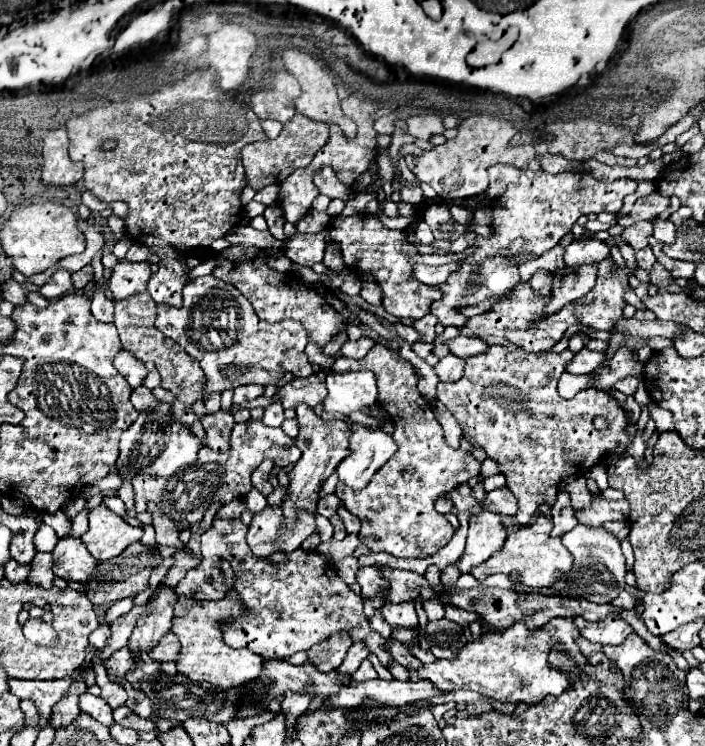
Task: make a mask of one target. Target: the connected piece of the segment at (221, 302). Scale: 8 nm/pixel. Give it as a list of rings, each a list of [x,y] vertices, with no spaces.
[[[213,275],[197,277],[185,285],[181,309],[157,305],[155,327],[201,363],[207,375],[205,397],[247,383],[275,385],[285,371],[295,377],[313,373],[305,355],[309,333],[299,321],[261,321],[241,291]]]

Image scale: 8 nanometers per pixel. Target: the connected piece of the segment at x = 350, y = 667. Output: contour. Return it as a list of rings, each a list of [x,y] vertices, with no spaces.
[[[361,641],[353,643],[351,649],[347,651],[347,657],[345,657],[343,665],[339,667],[339,671],[341,671],[341,673],[347,673],[347,675],[353,675],[353,673],[357,671],[357,667],[361,665],[361,661],[363,661],[367,655],[369,655],[369,649],[365,647],[365,643],[361,643]]]

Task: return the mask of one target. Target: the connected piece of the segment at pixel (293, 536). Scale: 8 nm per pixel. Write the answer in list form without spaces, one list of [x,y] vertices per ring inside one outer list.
[[[267,505],[261,513],[255,513],[249,525],[247,543],[259,557],[269,557],[277,551],[291,553],[301,547],[301,543],[313,535],[315,529],[317,525],[313,513],[297,513],[295,525],[287,529],[281,507]]]

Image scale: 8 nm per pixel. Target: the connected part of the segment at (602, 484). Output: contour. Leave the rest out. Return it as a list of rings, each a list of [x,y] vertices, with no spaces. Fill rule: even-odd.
[[[600,461],[599,463],[596,463],[594,467],[589,469],[589,471],[585,473],[584,476],[586,478],[591,477],[597,483],[597,486],[601,491],[604,491],[609,487],[607,469],[605,467],[605,464],[602,461]]]

